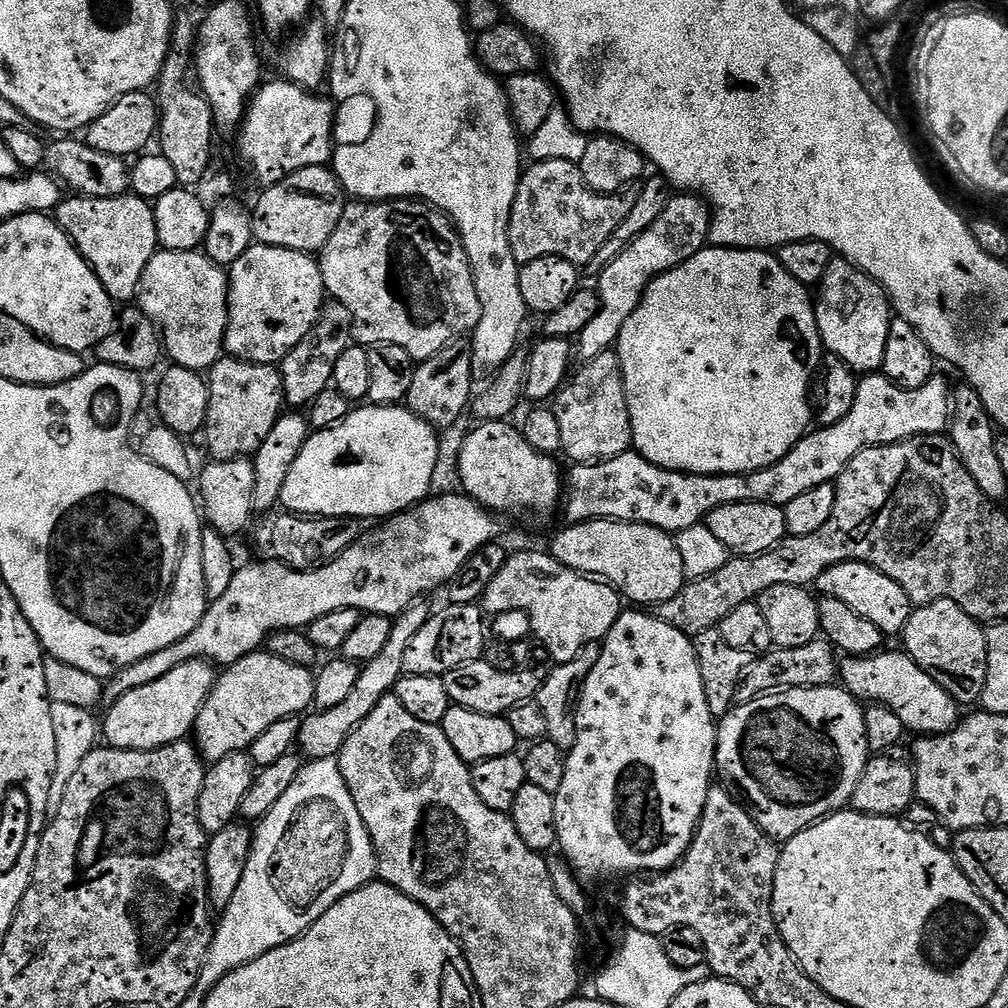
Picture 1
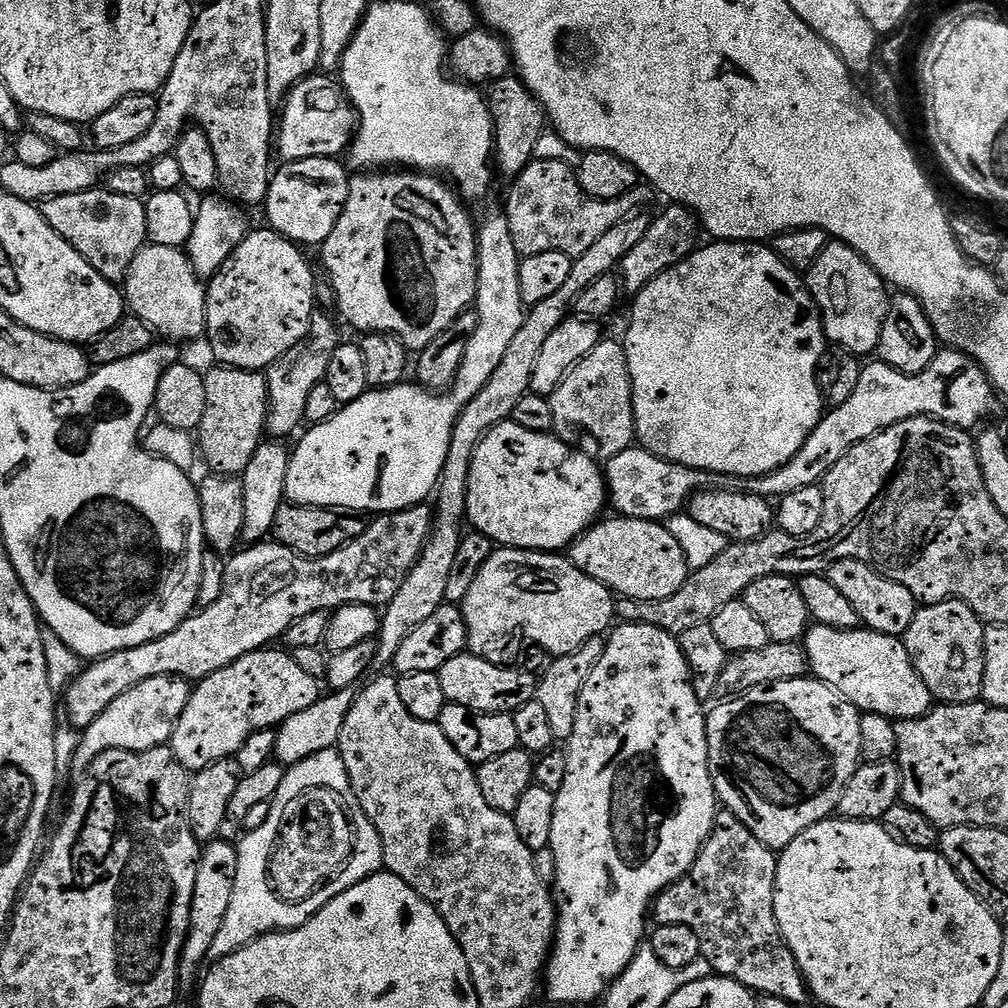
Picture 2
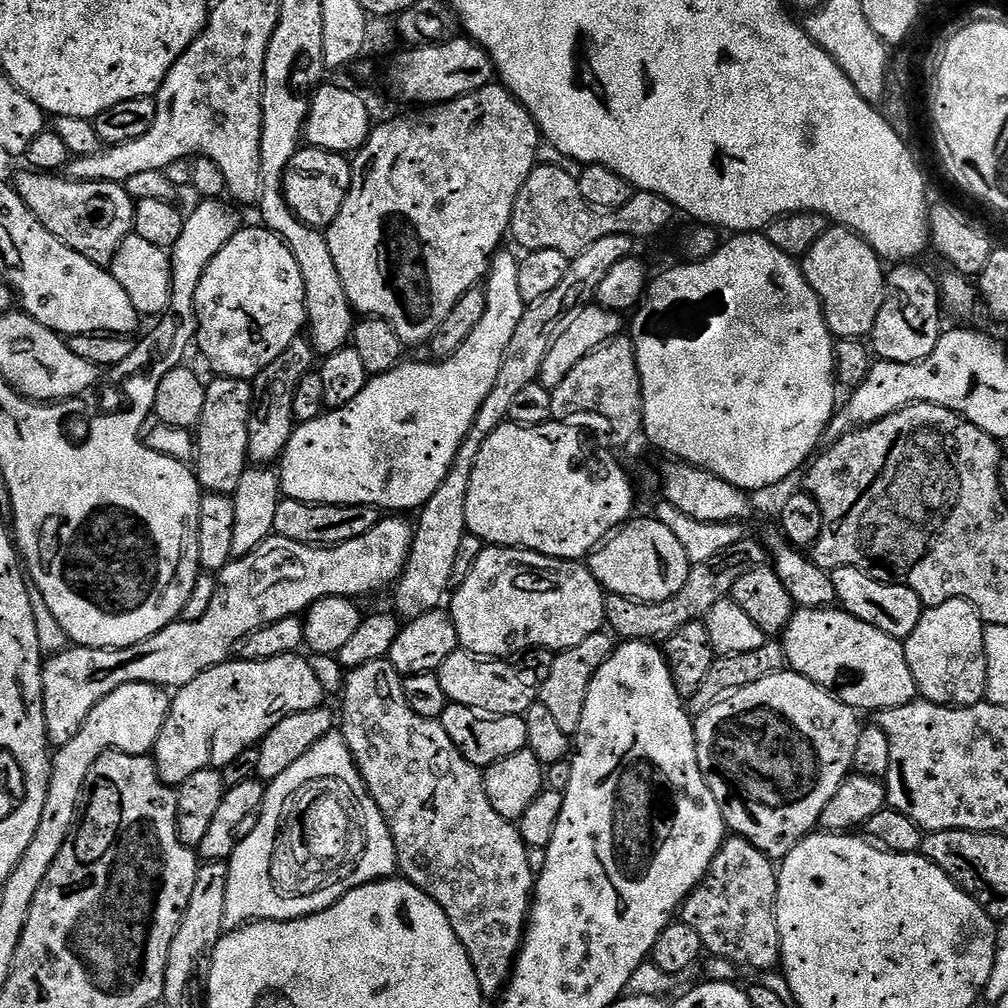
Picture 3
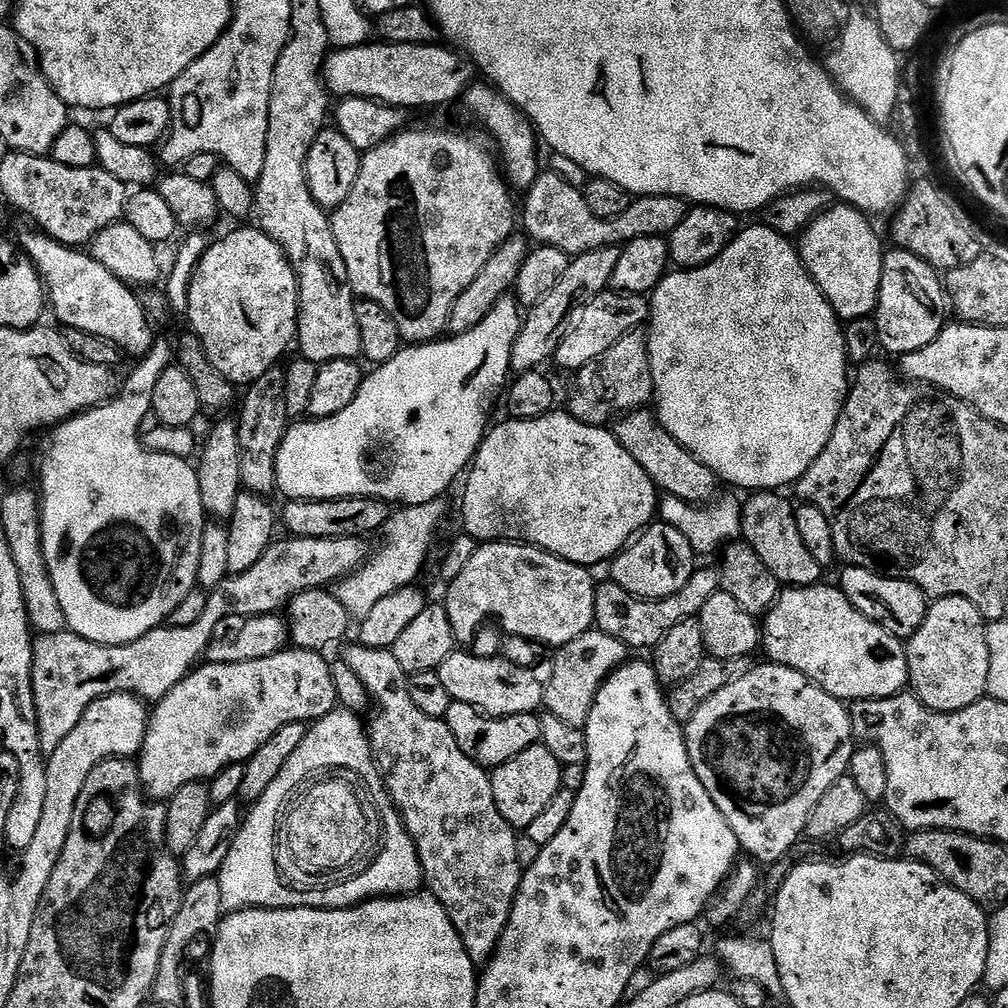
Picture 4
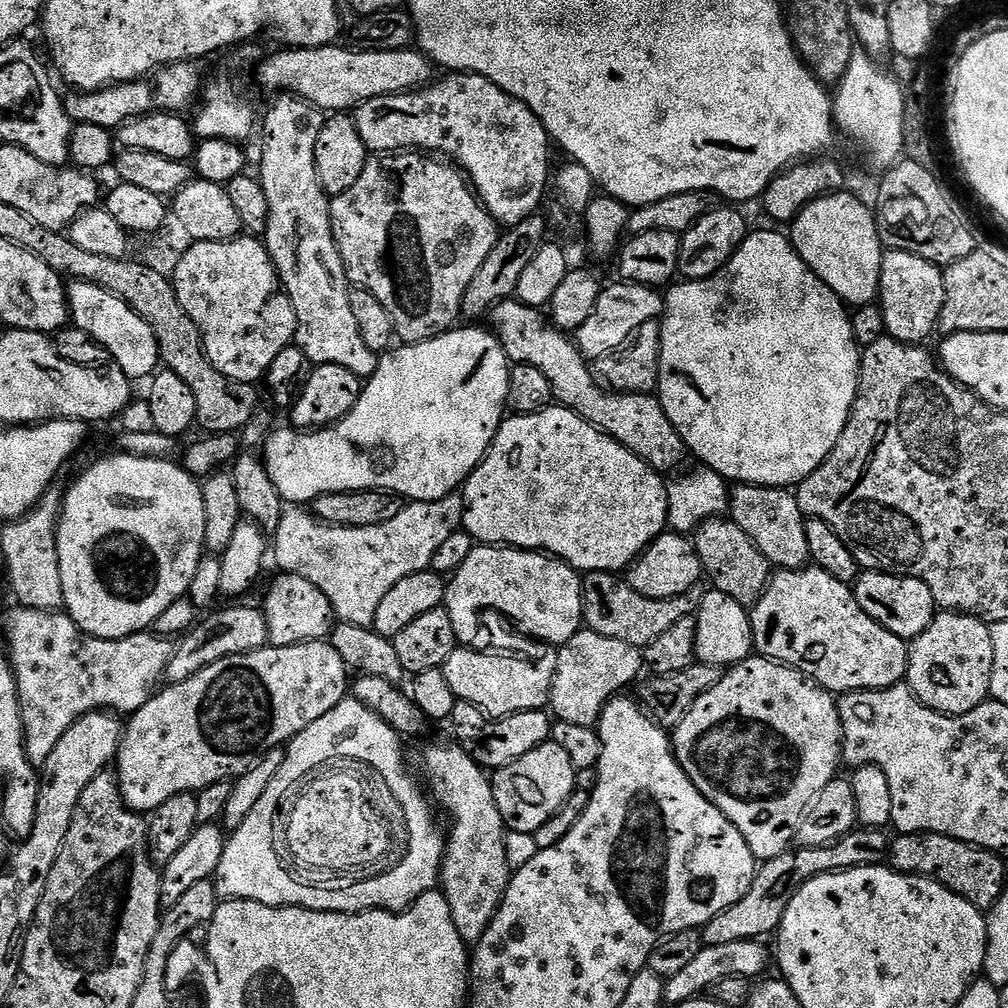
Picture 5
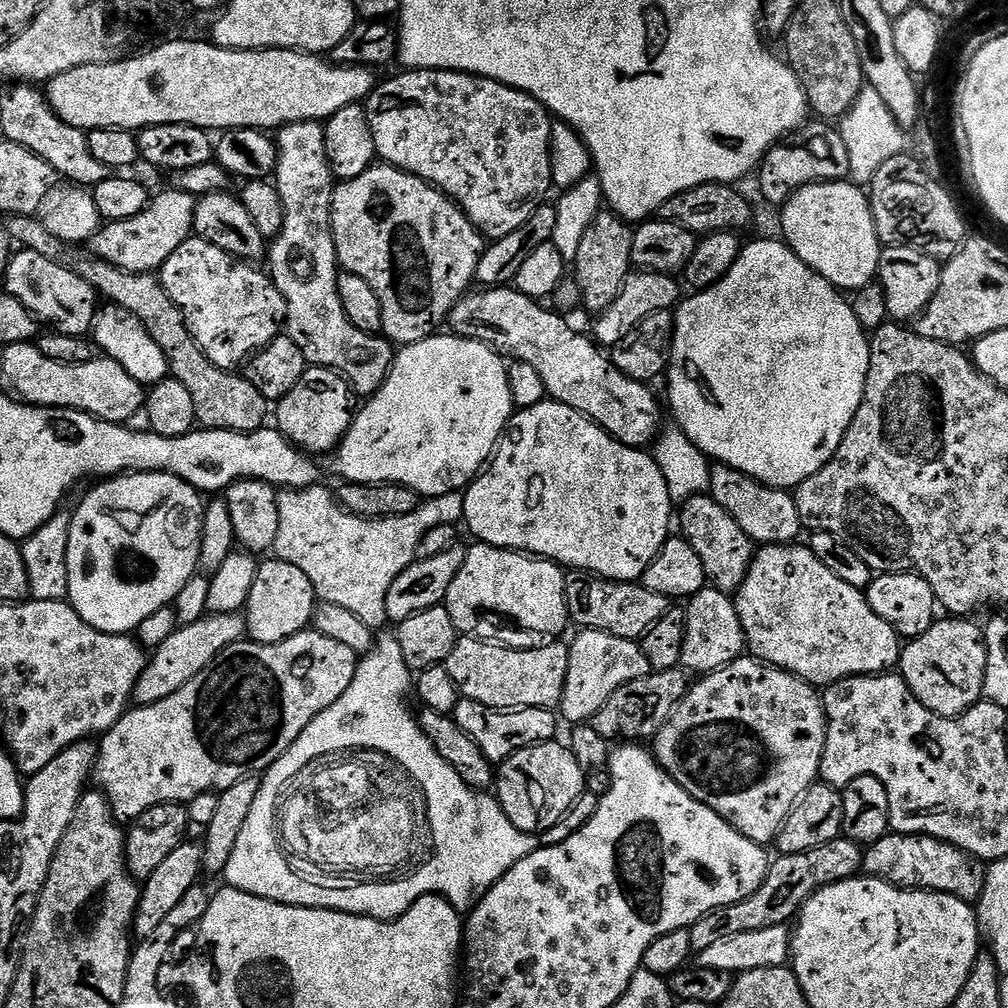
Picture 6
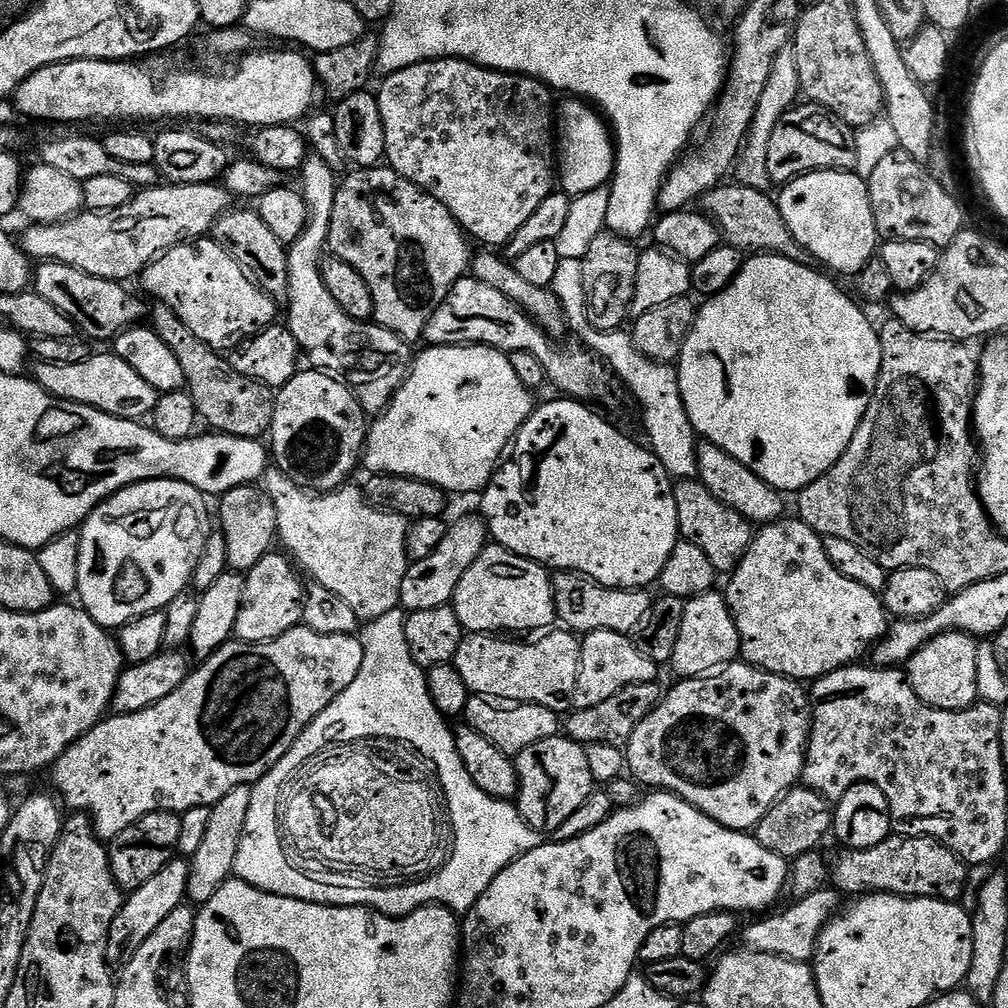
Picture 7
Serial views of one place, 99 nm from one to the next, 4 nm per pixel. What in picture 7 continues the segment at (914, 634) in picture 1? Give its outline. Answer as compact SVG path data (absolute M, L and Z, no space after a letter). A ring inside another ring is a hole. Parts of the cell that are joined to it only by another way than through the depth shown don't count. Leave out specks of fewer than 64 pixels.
M943 632L938 638L926 642L922 650L908 659L906 675L914 694L924 704L951 712L971 708L978 700L978 650L977 641L964 632Z

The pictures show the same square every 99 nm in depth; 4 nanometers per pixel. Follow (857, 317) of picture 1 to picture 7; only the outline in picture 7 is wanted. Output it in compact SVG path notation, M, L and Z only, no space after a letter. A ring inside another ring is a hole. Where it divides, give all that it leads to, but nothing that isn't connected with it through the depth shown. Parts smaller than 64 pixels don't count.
M855 171L808 172L783 185L779 192L778 203L790 234L794 234L796 241L808 251L813 261L817 260L815 261L817 265L825 264L820 266L827 269L829 273L841 272L848 278L855 277L856 273L863 270L877 255L878 233L874 222L874 210L870 206L868 181L857 176Z

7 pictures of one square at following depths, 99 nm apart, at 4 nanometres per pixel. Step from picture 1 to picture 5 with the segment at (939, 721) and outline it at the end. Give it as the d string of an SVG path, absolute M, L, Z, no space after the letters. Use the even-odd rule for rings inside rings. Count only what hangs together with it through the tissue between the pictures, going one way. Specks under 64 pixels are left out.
M809 566L807 568L781 568L773 571L764 593L758 598L756 604L751 605L750 615L752 617L752 642L755 651L766 660L777 660L779 664L789 664L792 668L797 668L809 680L813 680L815 684L822 685L827 692L833 694L843 694L845 692L881 692L884 688L892 688L895 684L901 683L908 675L909 645L906 641L900 636L890 634L890 630L886 630L878 622L874 622L874 618L870 618L870 614L866 614L866 610L862 610L862 606L858 606L855 591L849 585L838 582L838 578L826 574L826 570L822 570L821 568Z

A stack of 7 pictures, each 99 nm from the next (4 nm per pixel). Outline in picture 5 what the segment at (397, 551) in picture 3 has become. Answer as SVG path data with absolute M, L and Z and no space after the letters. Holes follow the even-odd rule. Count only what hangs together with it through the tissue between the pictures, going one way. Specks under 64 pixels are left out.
M14 608L8 616L6 650L16 675L26 751L33 769L43 768L58 738L88 712L137 712L161 687L174 651L171 639L145 630L124 640L103 640L83 632L63 611Z

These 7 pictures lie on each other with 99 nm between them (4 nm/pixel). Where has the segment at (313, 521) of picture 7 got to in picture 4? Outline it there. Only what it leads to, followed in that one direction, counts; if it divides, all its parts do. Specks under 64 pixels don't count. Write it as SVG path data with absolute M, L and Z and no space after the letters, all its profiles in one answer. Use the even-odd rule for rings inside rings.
M443 499L431 500L425 504L409 504L393 511L382 529L384 541L370 559L361 564L351 576L344 577L335 585L334 595L342 606L346 606L349 617L363 618L374 610L377 602L382 602L389 594L403 588L413 587L416 578L428 560L428 551L432 548L432 539L440 528L448 508Z

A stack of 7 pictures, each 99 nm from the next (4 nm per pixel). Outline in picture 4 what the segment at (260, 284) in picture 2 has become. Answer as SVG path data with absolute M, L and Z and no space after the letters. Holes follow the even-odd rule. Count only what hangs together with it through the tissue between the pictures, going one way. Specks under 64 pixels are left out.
M240 226L237 232L232 232L229 236L224 236L221 240L213 239L209 243L206 254L202 254L202 258L198 262L198 266L192 275L192 281L188 287L188 311L186 319L192 323L191 335L200 341L201 348L204 349L206 358L214 366L214 370L218 370L218 374L226 377L231 384L237 386L247 386L253 384L258 378L262 378L262 374L266 374L266 370L277 367L285 359L284 351L288 347L293 347L296 340L296 319L300 313L300 291L298 290L298 282L294 270L290 266L288 256L280 249L277 240L272 240L265 234L259 226L251 226L252 228L244 228L248 226Z

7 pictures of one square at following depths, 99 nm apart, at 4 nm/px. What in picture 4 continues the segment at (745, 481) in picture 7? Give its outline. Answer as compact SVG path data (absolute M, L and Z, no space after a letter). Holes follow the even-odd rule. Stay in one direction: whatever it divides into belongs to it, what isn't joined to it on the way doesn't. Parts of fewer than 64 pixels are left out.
M775 491L771 492L752 492L749 495L749 500L746 499L742 504L742 530L740 535L742 537L743 543L749 544L749 546L754 550L754 554L758 554L758 558L762 558L762 562L766 562L766 570L770 570L770 574L774 574L774 578L781 586L787 586L790 588L808 588L812 584L821 583L822 580L822 569L818 562L814 562L814 558L810 558L810 550L806 550L806 546L802 543L802 534L798 531L798 524L796 522L796 508L794 504L784 497L784 494L777 494Z

